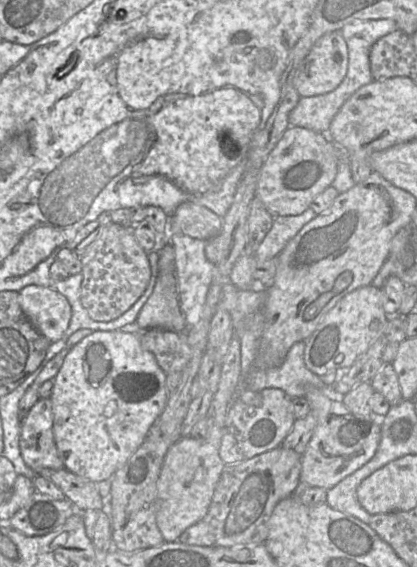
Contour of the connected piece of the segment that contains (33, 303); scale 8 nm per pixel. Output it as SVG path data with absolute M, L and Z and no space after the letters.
M28 285L19 291L19 302L36 329L51 342L61 339L71 319L71 306L65 296L48 287Z

